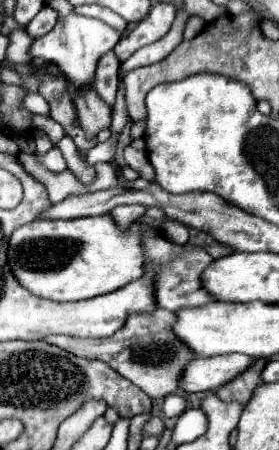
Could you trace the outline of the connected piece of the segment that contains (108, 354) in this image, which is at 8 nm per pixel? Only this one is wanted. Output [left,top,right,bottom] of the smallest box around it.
[48,308,196,398]

